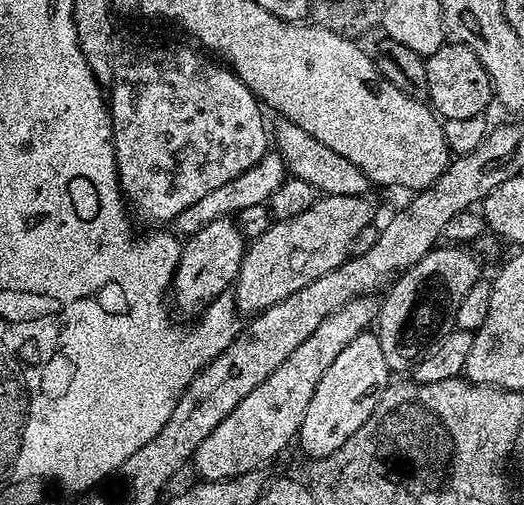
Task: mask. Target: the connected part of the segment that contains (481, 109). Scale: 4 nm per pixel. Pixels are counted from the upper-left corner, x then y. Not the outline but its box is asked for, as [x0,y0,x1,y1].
[424,42,493,120]

